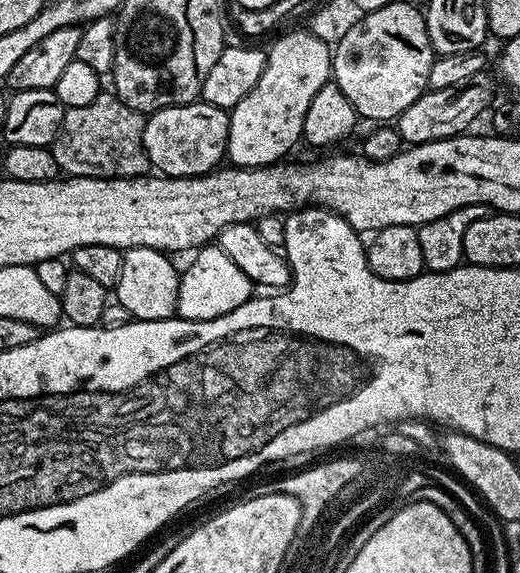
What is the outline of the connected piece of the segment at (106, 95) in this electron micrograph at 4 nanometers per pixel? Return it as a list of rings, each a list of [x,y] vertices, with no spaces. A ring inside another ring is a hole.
[[[101,92],[86,108],[67,108],[60,130],[51,144],[51,152],[61,172],[81,178],[138,178],[149,169],[144,152],[145,115],[130,108],[112,92]]]

